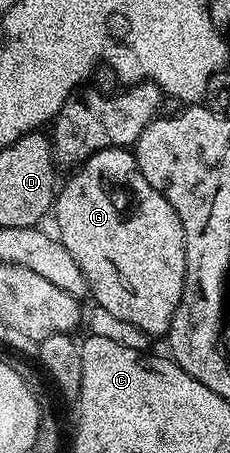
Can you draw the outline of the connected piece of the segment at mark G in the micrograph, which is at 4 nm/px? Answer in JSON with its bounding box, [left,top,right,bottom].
[55,147,186,337]

